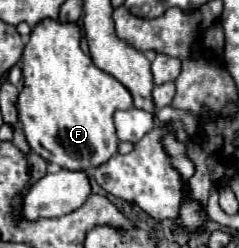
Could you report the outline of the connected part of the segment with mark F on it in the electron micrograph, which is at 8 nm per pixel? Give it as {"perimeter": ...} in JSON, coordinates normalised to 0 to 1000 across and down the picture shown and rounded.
{"perimeter":[[[180,77],[130,125],[130,149],[96,198],[96,351],[71,391],[71,456],[96,536],[130,609],[188,633],[205,657],[238,657],[264,681],[381,681],[439,657],[498,585],[473,504],[473,456],[490,440],[548,440],[548,375],[464,302],[423,286],[372,222],[339,206],[339,117],[322,93],[255,93],[238,77]]]}

